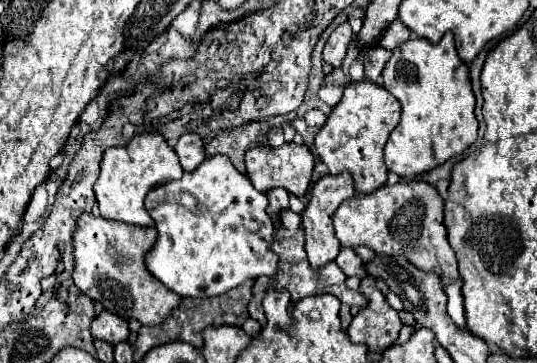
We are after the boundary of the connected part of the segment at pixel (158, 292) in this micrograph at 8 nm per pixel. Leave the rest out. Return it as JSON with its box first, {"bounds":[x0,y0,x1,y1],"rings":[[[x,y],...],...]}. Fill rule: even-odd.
{"bounds":[73,212,179,324],"rings":[[[83,212],[77,218],[77,230],[73,234],[73,282],[75,286],[87,294],[91,300],[103,304],[103,308],[111,314],[117,314],[125,320],[135,318],[141,324],[157,324],[167,314],[171,314],[171,306],[179,300],[175,292],[163,286],[149,270],[145,268],[145,254],[153,246],[157,238],[157,230],[141,228],[125,222],[105,220],[101,216],[93,216]]]}

